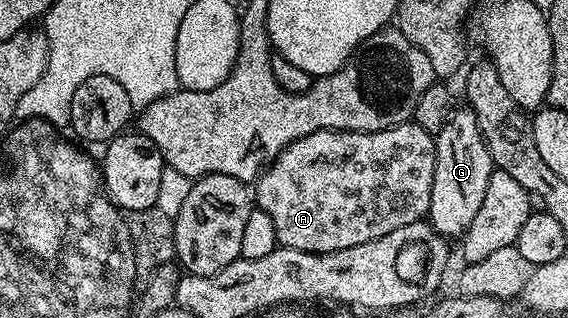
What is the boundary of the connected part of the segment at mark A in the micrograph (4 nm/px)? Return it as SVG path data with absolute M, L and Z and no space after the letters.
M412 121L382 131L316 131L287 145L261 172L255 183L255 203L271 217L280 246L307 253L351 249L351 245L387 237L387 233L422 222L428 216L436 148L436 138Z

